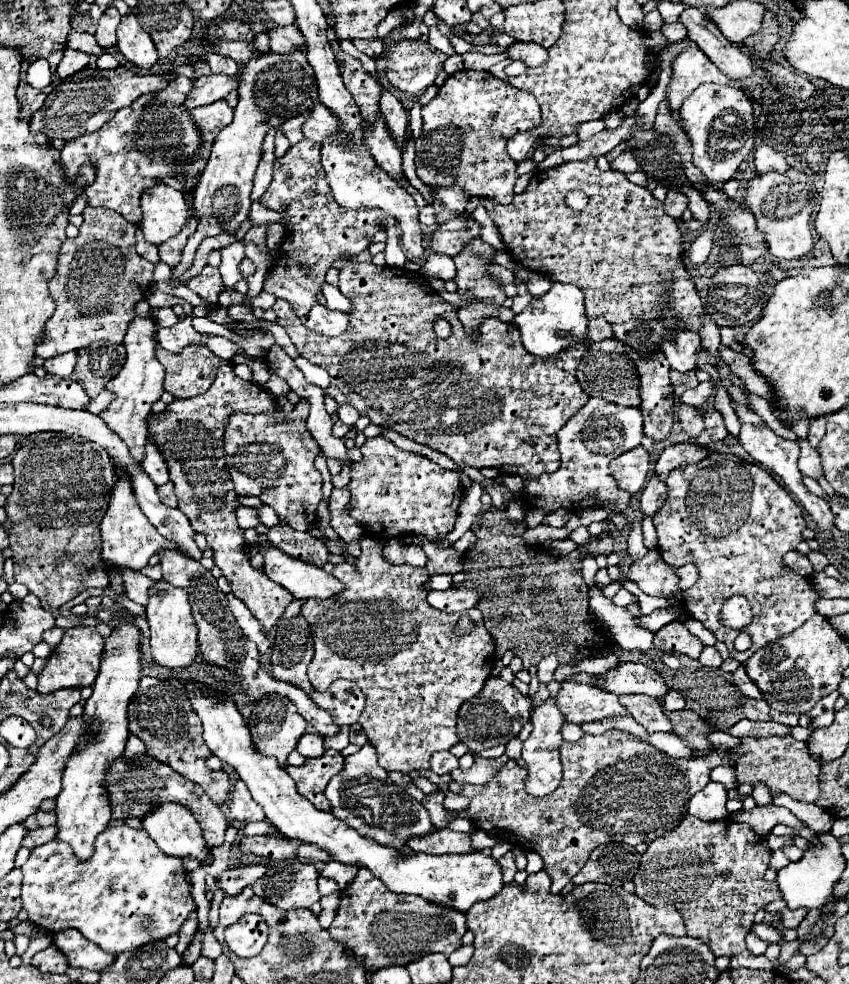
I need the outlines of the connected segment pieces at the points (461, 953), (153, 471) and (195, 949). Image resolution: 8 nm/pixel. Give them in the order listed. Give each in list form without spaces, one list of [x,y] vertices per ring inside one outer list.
[[[459,947],[451,957],[449,957],[449,963],[453,965],[453,967],[457,967],[457,965],[465,965],[469,959],[471,959],[471,955],[473,955],[473,947]]]
[[[147,441],[145,445],[145,457],[141,461],[141,467],[145,469],[145,473],[149,473],[149,477],[153,477],[155,485],[165,485],[169,481],[167,465],[153,441]]]
[[[197,931],[197,935],[195,935],[195,939],[193,939],[193,943],[189,945],[189,949],[187,949],[187,953],[183,955],[183,965],[191,965],[197,957],[201,955],[201,933]]]

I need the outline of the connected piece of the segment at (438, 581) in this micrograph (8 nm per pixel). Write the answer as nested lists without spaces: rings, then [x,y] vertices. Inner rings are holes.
[[[433,575],[423,587],[425,589],[436,589],[436,590],[446,590],[451,588],[453,585],[451,575]]]

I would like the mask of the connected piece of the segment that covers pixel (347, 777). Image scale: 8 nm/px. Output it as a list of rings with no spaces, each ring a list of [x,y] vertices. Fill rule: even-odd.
[[[363,745],[355,755],[349,755],[345,759],[345,769],[329,781],[325,787],[325,797],[331,801],[333,815],[341,821],[345,821],[351,829],[361,833],[363,837],[373,837],[373,841],[381,841],[381,845],[389,845],[391,849],[399,849],[407,845],[411,837],[423,837],[433,833],[433,823],[429,821],[427,809],[411,799],[405,789],[393,785],[389,781],[387,771],[379,767],[377,763],[377,753],[373,745]],[[369,767],[377,767],[375,775],[375,787],[371,785],[369,793]],[[375,789],[375,791],[373,791]]]

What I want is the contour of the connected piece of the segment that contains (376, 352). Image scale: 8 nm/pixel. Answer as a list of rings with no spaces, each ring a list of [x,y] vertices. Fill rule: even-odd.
[[[349,263],[339,271],[339,289],[355,303],[351,325],[339,337],[325,337],[303,327],[287,301],[277,299],[273,305],[277,323],[285,328],[299,355],[329,371],[331,385],[325,389],[327,397],[333,397],[337,403],[343,403],[343,397],[357,397],[357,401],[361,401],[359,413],[367,415],[371,423],[437,449],[457,465],[471,465],[477,469],[493,467],[505,474],[519,475],[521,479],[541,477],[543,473],[559,469],[555,433],[583,407],[585,401],[589,401],[589,395],[583,393],[575,377],[585,345],[569,347],[551,359],[533,357],[521,345],[517,325],[503,323],[497,317],[484,319],[479,326],[479,335],[471,337],[453,307],[441,297],[435,297],[431,283],[421,273],[407,269]],[[435,317],[445,317],[451,323],[453,333],[449,339],[435,337]]]

